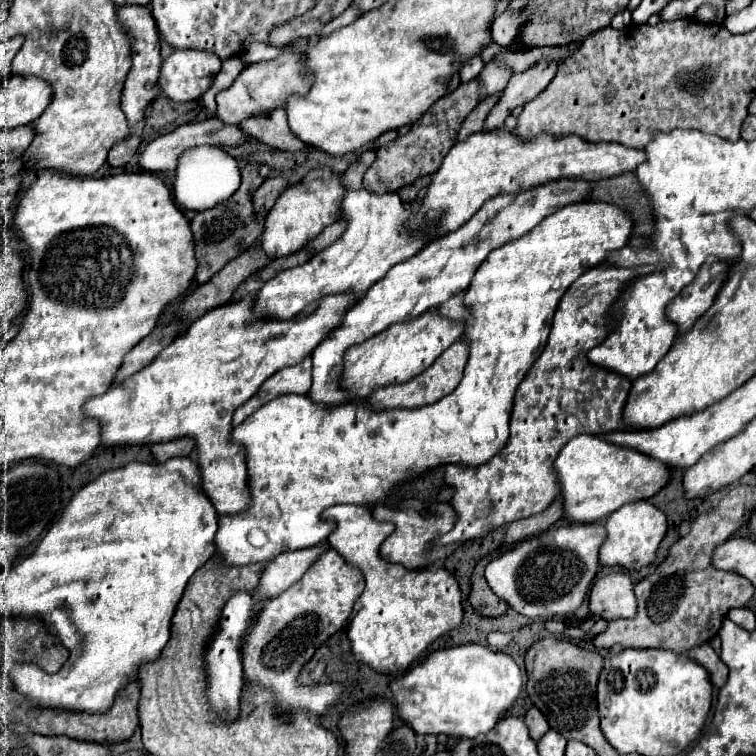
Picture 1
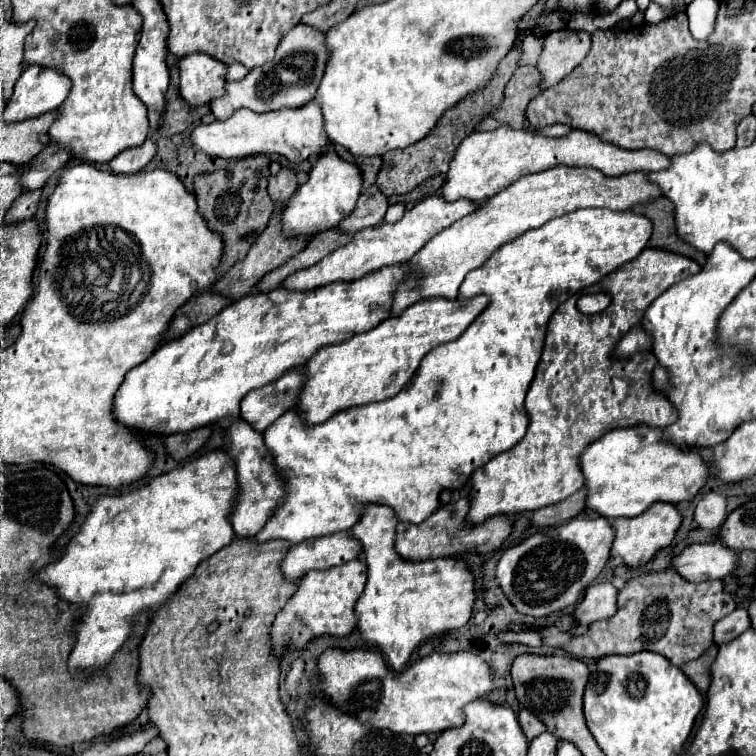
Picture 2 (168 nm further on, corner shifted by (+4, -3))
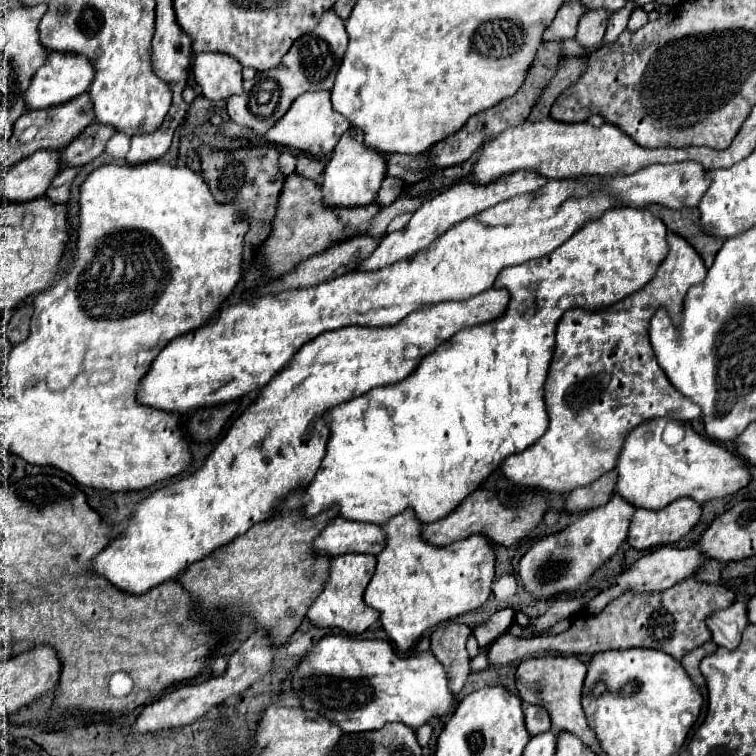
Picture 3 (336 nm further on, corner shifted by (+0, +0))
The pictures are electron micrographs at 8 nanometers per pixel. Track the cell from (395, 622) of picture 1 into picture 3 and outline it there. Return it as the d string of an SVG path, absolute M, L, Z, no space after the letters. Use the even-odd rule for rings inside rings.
M412 509L384 521L382 529L386 545L376 555L376 573L366 587L364 601L380 613L380 623L400 653L410 651L428 629L486 603L494 579L494 551L488 539L472 535L448 547L432 547L420 539L420 521Z

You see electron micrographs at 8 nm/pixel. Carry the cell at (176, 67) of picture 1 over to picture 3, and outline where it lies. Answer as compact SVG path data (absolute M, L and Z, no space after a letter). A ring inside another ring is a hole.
M200 53L194 55L194 81L210 101L222 101L242 91L242 65L230 55Z

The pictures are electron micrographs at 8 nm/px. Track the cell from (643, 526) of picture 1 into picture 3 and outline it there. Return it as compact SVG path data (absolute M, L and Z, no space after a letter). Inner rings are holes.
M676 499L660 511L636 509L626 541L638 551L676 543L698 523L700 513L702 509L694 499Z

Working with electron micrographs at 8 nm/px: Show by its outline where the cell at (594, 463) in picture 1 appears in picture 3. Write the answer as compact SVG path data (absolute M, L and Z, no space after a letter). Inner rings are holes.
M656 417L634 427L622 441L614 471L618 473L614 493L642 509L662 509L678 497L690 497L702 505L736 493L750 481L742 459L716 445L712 439L698 435L689 422L680 423L668 417Z

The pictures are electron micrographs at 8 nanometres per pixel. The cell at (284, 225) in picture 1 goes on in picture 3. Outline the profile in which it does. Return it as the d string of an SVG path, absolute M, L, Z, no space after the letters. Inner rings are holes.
M348 129L336 143L330 161L320 177L322 203L326 207L360 207L374 201L376 191L386 173L386 157L372 153L362 145L362 135L358 129Z

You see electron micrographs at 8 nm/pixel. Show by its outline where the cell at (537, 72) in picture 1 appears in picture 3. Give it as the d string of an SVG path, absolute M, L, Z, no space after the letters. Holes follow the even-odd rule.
M596 9L596 11L586 11L580 17L578 31L576 31L576 41L586 47L586 49L596 49L602 45L604 31L606 31L606 21L608 21L608 11Z

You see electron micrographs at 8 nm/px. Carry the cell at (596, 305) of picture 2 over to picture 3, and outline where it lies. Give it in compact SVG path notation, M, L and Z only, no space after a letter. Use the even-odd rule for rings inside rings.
M614 207L604 211L602 217L584 223L550 255L502 269L494 287L508 289L510 303L498 319L452 335L398 385L372 389L324 413L330 429L326 455L306 487L308 501L302 507L302 517L312 519L322 511L336 509L342 519L380 525L382 519L390 519L406 507L412 507L422 523L446 517L504 457L524 451L548 429L544 379L554 353L556 323L564 311L570 307L600 309L628 297L652 279L666 251L666 227L658 217L648 209Z

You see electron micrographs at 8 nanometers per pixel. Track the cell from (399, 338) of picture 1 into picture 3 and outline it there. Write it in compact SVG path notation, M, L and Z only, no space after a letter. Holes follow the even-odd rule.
M486 289L464 301L442 301L420 307L390 327L344 327L340 331L320 335L320 339L312 339L312 343L302 347L300 355L296 355L296 359L292 359L292 363L288 363L288 367L284 367L284 371L280 371L280 375L276 375L276 379L272 379L272 383L262 389L262 395L256 399L256 403L234 421L228 435L204 459L204 465L196 469L196 473L170 483L170 487L160 487L136 503L128 525L120 531L120 537L110 541L108 547L104 547L92 559L90 571L108 579L116 589L130 595L146 593L152 587L166 583L168 579L176 579L180 571L184 571L194 561L204 559L216 547L230 543L238 535L244 535L254 523L264 521L268 507L272 507L272 503L284 495L282 491L290 491L296 487L296 483L300 483L300 479L304 479L304 487L308 485L308 479L312 479L324 457L324 427L312 435L312 443L300 443L300 435L304 435L310 423L316 423L316 419L320 419L328 407L336 407L336 403L346 403L348 399L360 397L374 387L386 387L404 381L418 367L422 357L432 353L444 339L450 339L450 335L464 327L496 319L500 313L504 313L506 305L506 289Z

